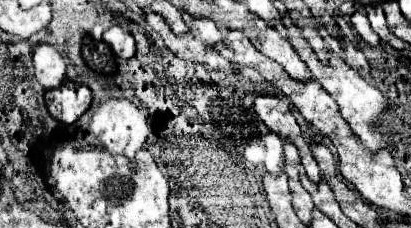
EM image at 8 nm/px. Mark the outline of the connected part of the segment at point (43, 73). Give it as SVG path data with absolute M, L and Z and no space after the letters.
M42 43L34 49L34 73L46 91L56 89L66 79L66 63L54 47Z

